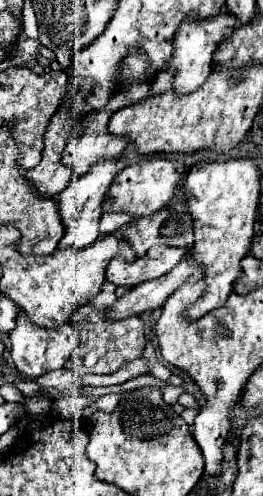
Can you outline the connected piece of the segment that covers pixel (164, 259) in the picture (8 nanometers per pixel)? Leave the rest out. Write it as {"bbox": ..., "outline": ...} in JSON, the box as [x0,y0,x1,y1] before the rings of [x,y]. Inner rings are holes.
{"bbox":[105,246,186,287],"outline":[[[155,246],[148,250],[145,257],[139,257],[133,263],[123,261],[121,257],[113,259],[107,267],[105,277],[107,281],[113,281],[115,285],[133,287],[133,285],[139,285],[141,281],[149,281],[153,277],[161,277],[161,273],[168,273],[185,254],[186,249],[181,247]]]}

